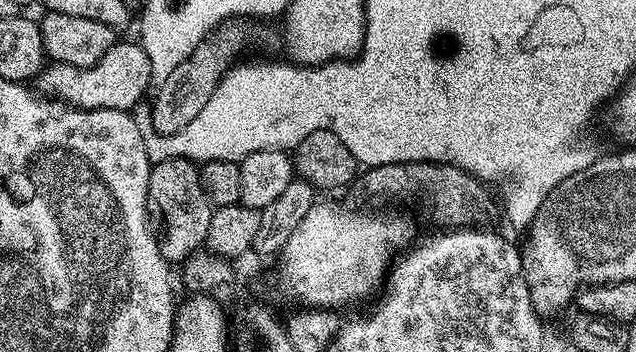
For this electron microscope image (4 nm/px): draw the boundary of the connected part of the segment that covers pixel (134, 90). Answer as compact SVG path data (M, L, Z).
M116 43L104 55L104 59L100 59L92 67L72 67L68 63L55 61L47 64L36 78L37 92L55 101L65 101L68 105L75 105L77 109L125 109L130 111L141 102L138 100L145 95L146 88L151 88L151 85L148 55L144 55L142 46L137 43L131 43L131 45Z

